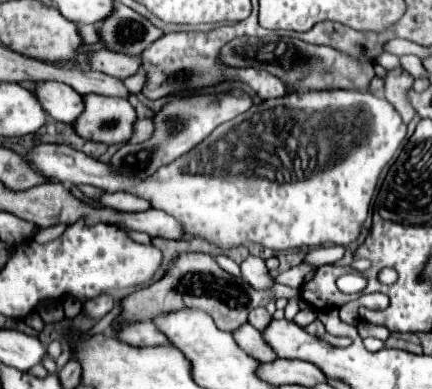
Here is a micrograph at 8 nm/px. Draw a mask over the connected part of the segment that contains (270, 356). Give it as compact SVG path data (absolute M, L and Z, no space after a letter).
M243 323L237 331L233 331L233 339L237 339L237 345L257 361L273 361L275 353L273 349L263 341L261 331L251 327L249 323Z

